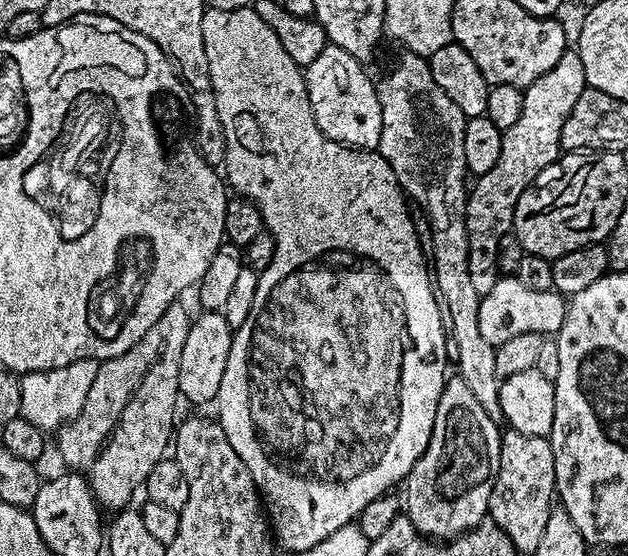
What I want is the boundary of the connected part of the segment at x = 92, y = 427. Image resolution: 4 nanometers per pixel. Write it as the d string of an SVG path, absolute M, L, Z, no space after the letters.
M141 337L141 341L133 345L133 349L125 349L125 353L112 358L113 361L117 361L117 371L105 371L105 365L109 365L109 359L99 363L97 377L93 377L93 385L89 385L89 397L85 397L85 405L81 413L71 422L63 424L57 432L59 455L71 466L68 468L72 472L83 476L85 469L93 463L93 455L99 441L103 439L107 429L113 425L113 419L119 415L131 389L137 385L137 379L141 377L147 363L153 359L159 345L161 341L145 341L145 337Z

